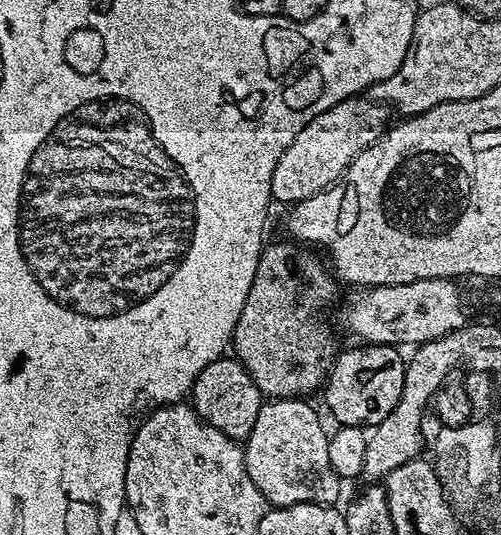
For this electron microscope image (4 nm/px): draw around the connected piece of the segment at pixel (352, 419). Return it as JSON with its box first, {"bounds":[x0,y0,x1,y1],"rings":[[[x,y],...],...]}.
{"bounds":[323,343,406,427],"rings":[[[361,343],[356,347],[358,349],[342,348],[333,360],[329,379],[323,386],[325,405],[329,408],[330,415],[337,420],[338,426],[372,427],[383,423],[383,419],[395,411],[399,395],[403,395],[406,358],[400,348],[392,345]]]}

